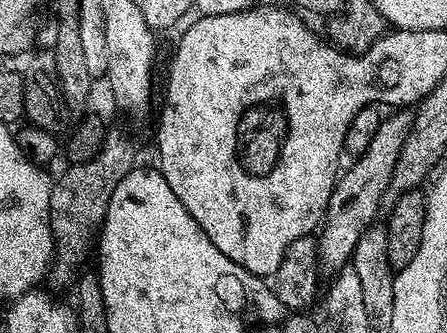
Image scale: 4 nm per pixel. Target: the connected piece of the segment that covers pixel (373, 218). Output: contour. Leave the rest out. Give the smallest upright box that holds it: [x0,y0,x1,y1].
[319,110,413,272]

